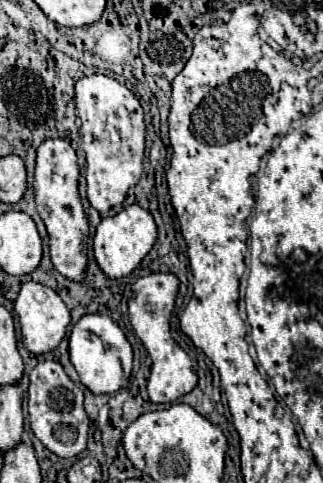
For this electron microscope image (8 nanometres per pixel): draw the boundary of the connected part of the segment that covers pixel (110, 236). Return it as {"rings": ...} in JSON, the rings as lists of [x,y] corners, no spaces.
{"rings":[[[128,206],[116,216],[104,218],[94,234],[94,260],[98,268],[108,276],[108,278],[122,278],[128,276],[140,262],[142,258],[152,250],[156,242],[156,224],[154,218],[148,210],[140,206]]]}

